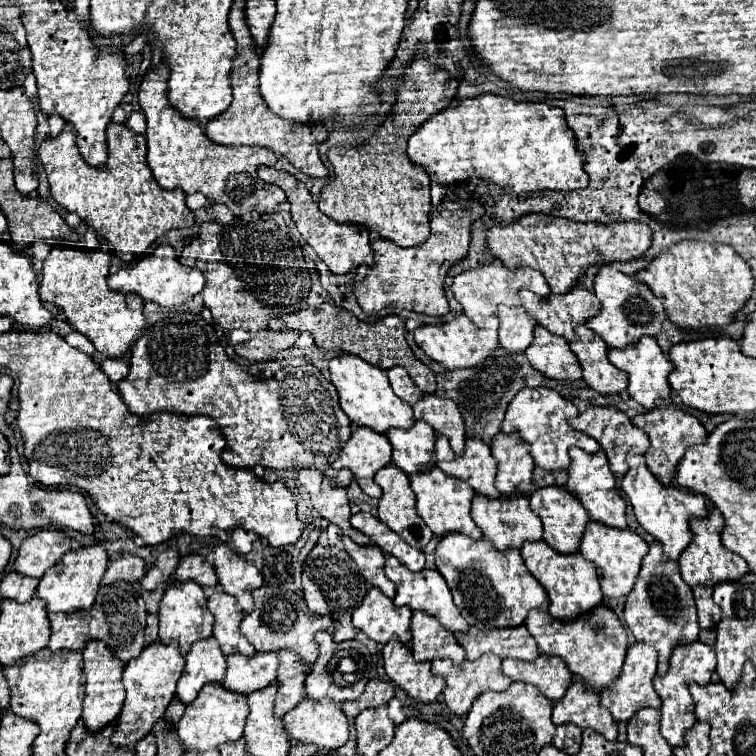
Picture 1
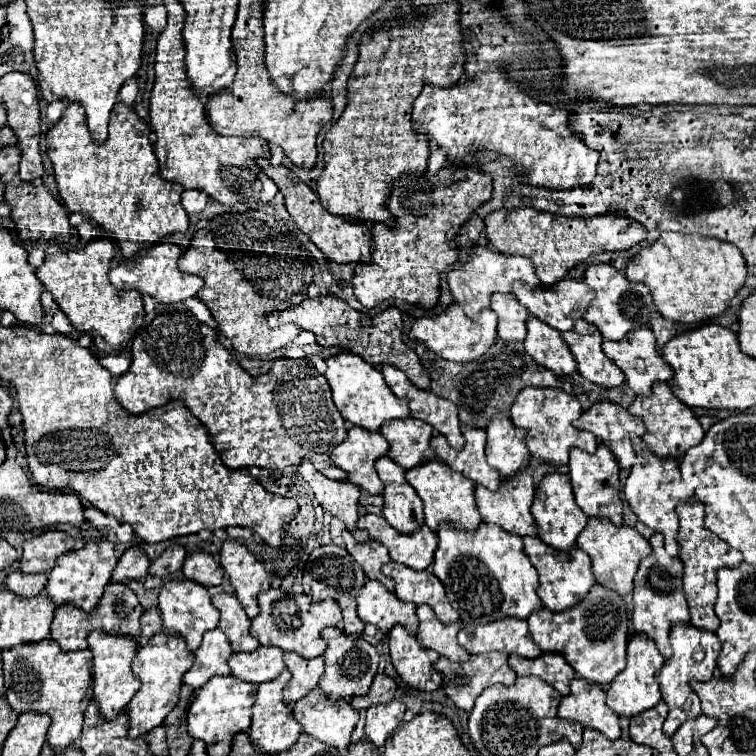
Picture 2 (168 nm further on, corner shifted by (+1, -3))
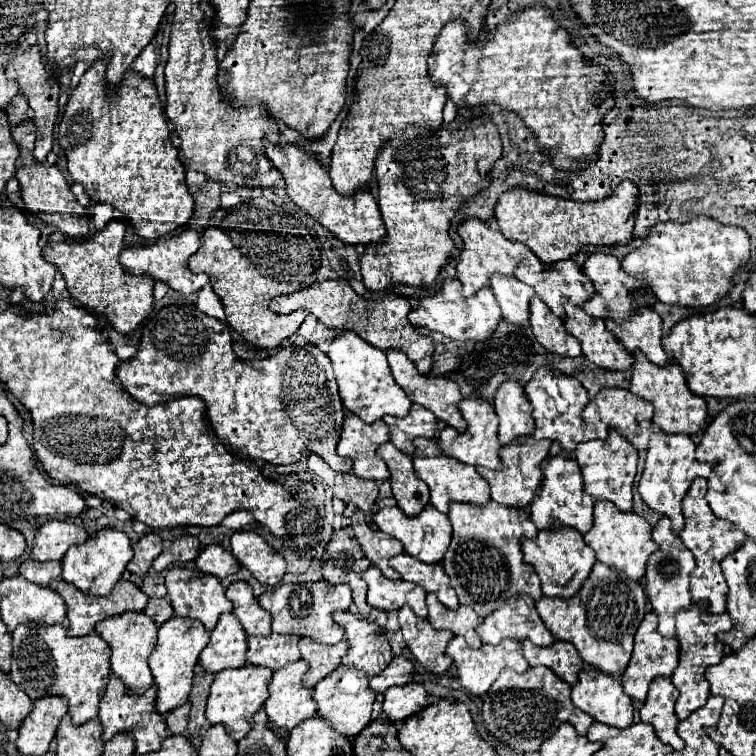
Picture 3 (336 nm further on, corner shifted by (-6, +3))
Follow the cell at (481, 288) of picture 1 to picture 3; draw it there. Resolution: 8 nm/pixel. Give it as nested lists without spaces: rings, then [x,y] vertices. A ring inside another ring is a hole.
[[[468,219],[458,227],[458,233],[464,241],[464,251],[460,253],[456,265],[456,277],[464,285],[464,295],[470,297],[478,293],[482,287],[488,287],[488,279],[492,273],[500,273],[506,277],[514,276],[522,281],[530,273],[540,273],[545,265],[524,245],[508,241],[500,231],[490,229],[486,223],[478,219]]]

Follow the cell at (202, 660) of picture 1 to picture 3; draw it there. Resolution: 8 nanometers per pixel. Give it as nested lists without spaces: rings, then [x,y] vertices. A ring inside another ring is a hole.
[[[226,613],[220,617],[216,629],[210,633],[210,643],[200,653],[200,665],[204,667],[204,671],[214,673],[214,675],[226,667],[242,667],[246,663],[246,649],[248,649],[246,633],[244,633],[240,621],[236,621],[236,617],[232,613]]]

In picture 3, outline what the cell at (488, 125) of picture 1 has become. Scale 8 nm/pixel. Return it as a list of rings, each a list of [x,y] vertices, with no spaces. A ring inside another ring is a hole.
[[[536,5],[524,9],[504,21],[496,33],[480,35],[480,39],[472,43],[468,43],[466,27],[462,23],[448,23],[440,31],[428,57],[428,75],[432,83],[446,89],[446,97],[456,103],[456,107],[476,109],[496,105],[516,113],[534,133],[540,151],[550,157],[556,169],[584,171],[588,169],[588,165],[592,165],[592,161],[596,161],[596,153],[604,139],[602,117],[614,107],[614,77],[600,67],[584,63],[582,53],[570,43],[568,33],[560,29],[560,25],[550,17],[546,7]]]

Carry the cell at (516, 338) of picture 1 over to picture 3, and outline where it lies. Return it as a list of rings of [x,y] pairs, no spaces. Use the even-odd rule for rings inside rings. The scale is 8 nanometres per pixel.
[[[490,277],[490,287],[500,303],[502,319],[512,325],[528,325],[528,303],[534,295],[534,289],[530,285],[524,285],[522,281],[514,277]]]

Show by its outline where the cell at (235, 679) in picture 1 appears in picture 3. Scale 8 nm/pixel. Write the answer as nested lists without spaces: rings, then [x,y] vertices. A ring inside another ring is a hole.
[[[272,633],[268,637],[248,637],[248,653],[246,661],[256,667],[268,667],[272,671],[294,663],[300,659],[296,635],[278,635]]]

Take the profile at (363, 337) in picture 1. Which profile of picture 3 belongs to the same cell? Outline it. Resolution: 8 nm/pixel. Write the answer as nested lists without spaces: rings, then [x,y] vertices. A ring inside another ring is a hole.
[[[328,279],[322,283],[314,283],[308,289],[292,295],[275,297],[270,302],[270,310],[276,314],[289,314],[298,309],[304,309],[306,313],[312,313],[330,329],[342,329],[342,331],[354,331],[358,337],[368,341],[370,345],[390,351],[400,349],[408,355],[408,359],[416,365],[416,369],[422,375],[428,375],[432,371],[432,353],[434,353],[434,341],[430,337],[422,337],[416,333],[416,329],[408,321],[410,303],[406,297],[400,295],[388,295],[384,299],[368,301],[352,291],[352,287],[344,279]]]

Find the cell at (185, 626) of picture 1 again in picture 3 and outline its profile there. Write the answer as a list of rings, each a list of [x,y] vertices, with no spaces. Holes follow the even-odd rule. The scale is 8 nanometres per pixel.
[[[184,567],[168,569],[168,573],[166,573],[166,589],[168,589],[170,603],[174,607],[174,615],[198,619],[208,631],[212,631],[216,627],[220,615],[232,611],[232,601],[226,599],[220,581],[216,577],[212,577],[212,575],[192,573],[192,571],[184,569]]]

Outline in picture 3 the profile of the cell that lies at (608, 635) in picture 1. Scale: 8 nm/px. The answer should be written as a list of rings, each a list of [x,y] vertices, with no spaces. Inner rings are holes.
[[[596,563],[590,579],[574,597],[542,597],[536,609],[554,639],[570,641],[588,665],[608,675],[618,675],[630,663],[634,633],[646,615],[646,595],[638,581],[628,581],[622,573],[608,569],[608,565]]]

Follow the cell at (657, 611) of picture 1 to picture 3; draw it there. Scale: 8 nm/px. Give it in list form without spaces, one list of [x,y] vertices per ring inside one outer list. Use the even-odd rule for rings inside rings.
[[[662,517],[658,521],[658,525],[654,527],[654,533],[652,533],[652,539],[658,541],[660,549],[648,557],[648,565],[646,565],[646,595],[648,595],[648,601],[652,605],[652,611],[660,619],[660,625],[658,625],[660,635],[664,635],[664,637],[676,637],[674,615],[676,615],[676,611],[688,609],[692,605],[688,583],[690,583],[690,573],[694,569],[694,555],[672,533],[668,517]]]

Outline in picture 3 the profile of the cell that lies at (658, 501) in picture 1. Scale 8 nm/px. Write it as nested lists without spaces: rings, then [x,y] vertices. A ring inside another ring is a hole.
[[[652,427],[652,437],[650,437],[650,449],[648,449],[648,457],[646,457],[646,465],[644,465],[644,473],[640,477],[638,483],[638,493],[642,497],[642,501],[670,517],[672,521],[672,531],[674,535],[678,535],[684,527],[684,515],[682,515],[682,499],[688,491],[688,487],[692,485],[692,475],[690,475],[690,467],[694,465],[694,441],[688,435],[666,435],[662,433],[658,427]]]

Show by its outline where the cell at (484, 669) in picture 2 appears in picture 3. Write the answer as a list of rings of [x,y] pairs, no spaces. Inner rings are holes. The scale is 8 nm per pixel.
[[[454,637],[448,643],[446,653],[454,659],[454,665],[458,669],[458,683],[472,695],[484,695],[506,667],[514,669],[516,673],[524,673],[528,669],[528,661],[524,661],[520,643],[512,639],[504,639],[498,645],[482,645],[480,649],[470,649],[462,637]]]

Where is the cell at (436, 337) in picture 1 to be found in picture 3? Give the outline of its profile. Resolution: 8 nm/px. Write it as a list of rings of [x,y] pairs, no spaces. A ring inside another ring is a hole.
[[[446,279],[442,291],[434,297],[422,299],[420,305],[408,313],[408,319],[414,327],[426,327],[430,331],[438,331],[456,341],[486,341],[496,331],[502,313],[500,305],[490,287],[480,289],[480,293],[472,297],[462,295],[462,285],[458,279]]]

